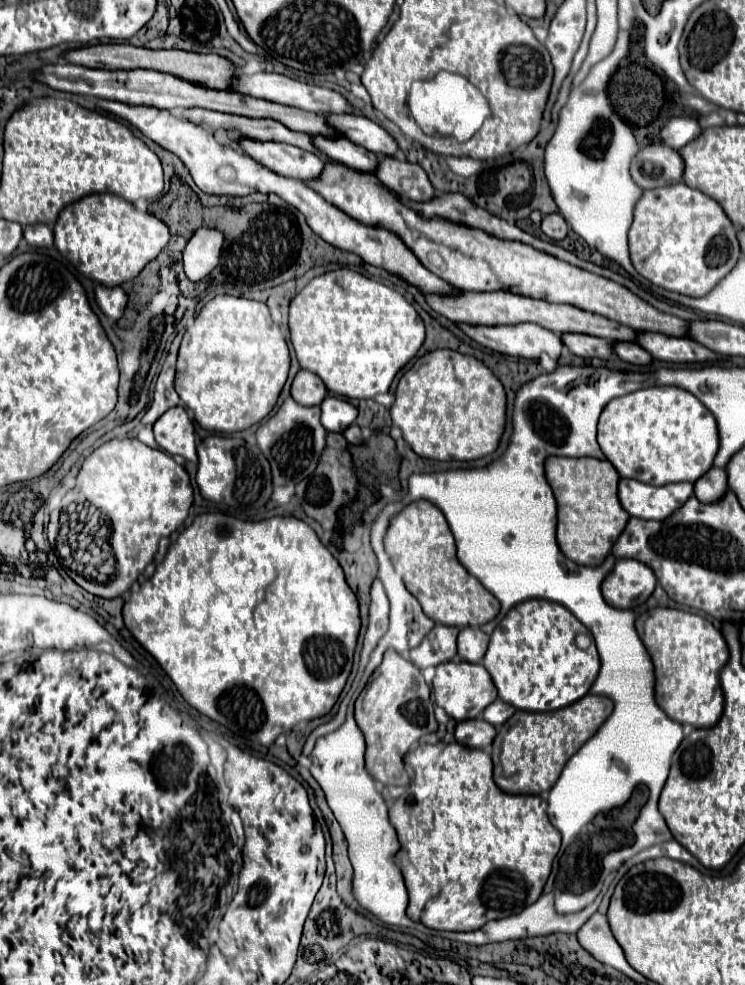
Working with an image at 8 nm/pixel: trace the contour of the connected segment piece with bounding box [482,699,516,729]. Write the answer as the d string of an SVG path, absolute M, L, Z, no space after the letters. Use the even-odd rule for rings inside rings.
M496 699L492 705L488 705L488 707L484 709L482 717L498 729L498 727L502 727L504 721L508 721L508 719L514 715L514 711L516 711L516 709L514 709L512 705L504 703L502 699Z

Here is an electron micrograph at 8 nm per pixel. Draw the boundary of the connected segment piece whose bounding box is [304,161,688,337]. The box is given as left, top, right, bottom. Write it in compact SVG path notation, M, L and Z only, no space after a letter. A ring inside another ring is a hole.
M326 161L324 171L304 181L306 187L320 193L328 203L350 215L362 225L384 227L386 231L400 237L410 251L420 259L420 263L438 275L440 279L456 285L466 291L510 291L518 295L528 295L534 299L544 299L552 303L576 305L584 311L598 313L616 323L632 327L634 331L656 331L674 337L688 337L686 323L674 315L666 315L626 287L600 277L596 273L584 271L576 265L570 265L554 255L538 251L520 241L498 239L482 229L474 229L462 223L448 221L444 217L424 217L416 209L404 205L400 195L384 187L376 175L354 171L352 167L336 161Z

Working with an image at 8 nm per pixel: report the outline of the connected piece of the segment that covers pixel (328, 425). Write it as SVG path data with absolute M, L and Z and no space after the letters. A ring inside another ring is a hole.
M330 395L322 401L320 407L322 407L322 425L326 431L340 433L358 415L358 409L352 403L338 399L338 397L330 397Z

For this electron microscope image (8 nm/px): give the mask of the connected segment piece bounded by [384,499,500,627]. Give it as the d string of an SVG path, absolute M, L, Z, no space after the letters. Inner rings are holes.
M424 499L412 501L396 513L384 535L384 549L396 573L432 621L452 627L480 627L498 615L498 599L486 591L456 559L454 537L442 511L434 503Z

